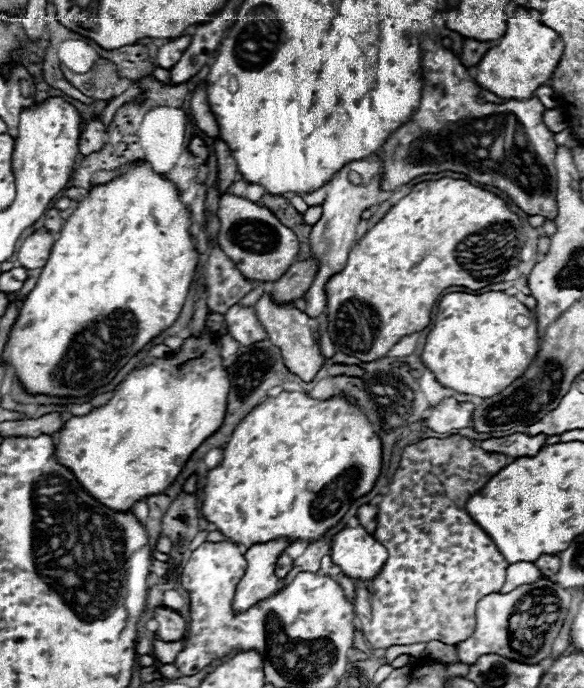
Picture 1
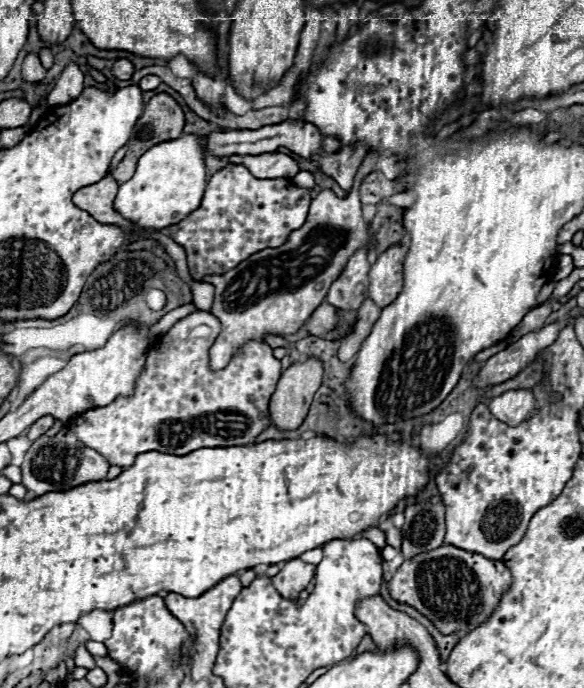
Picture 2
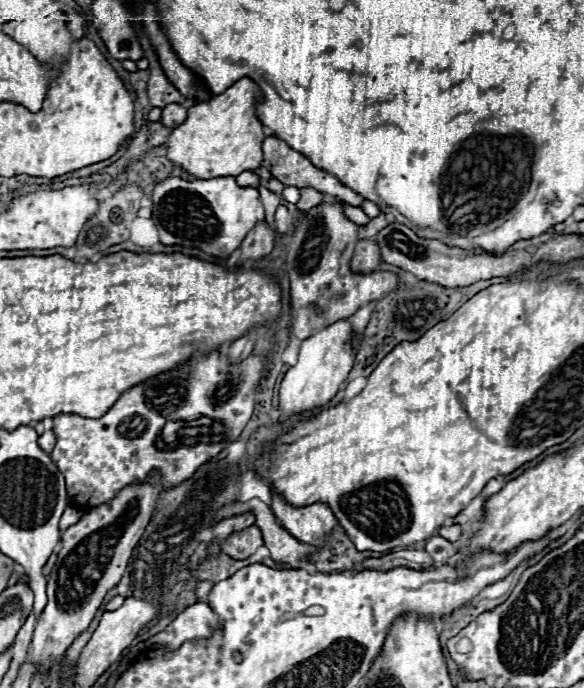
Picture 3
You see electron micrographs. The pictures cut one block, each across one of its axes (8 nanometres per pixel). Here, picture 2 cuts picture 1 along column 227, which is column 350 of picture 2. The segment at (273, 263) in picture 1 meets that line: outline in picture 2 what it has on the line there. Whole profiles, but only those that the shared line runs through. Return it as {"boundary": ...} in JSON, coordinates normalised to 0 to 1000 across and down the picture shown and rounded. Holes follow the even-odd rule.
{"boundary":[[[551,276],[531,297],[527,317],[517,331],[503,334],[490,355],[479,360],[455,360],[449,366],[432,369],[425,378],[411,381],[404,390],[377,398],[373,410],[366,413],[366,442],[360,456],[370,459],[380,471],[380,483],[360,506],[360,538],[380,538],[408,509],[428,494],[452,494],[455,485],[469,488],[493,488],[510,483],[531,456],[555,439],[565,413],[582,401],[592,378],[620,358],[630,358],[637,349],[634,331],[620,320],[616,288],[613,279],[603,276],[592,288],[572,285],[568,276]]]}

